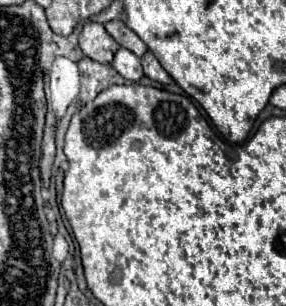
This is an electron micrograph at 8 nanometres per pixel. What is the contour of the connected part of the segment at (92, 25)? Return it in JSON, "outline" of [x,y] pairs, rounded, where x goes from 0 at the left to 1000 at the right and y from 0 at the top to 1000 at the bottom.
{"outline":[[[304,72],[283,92],[276,150],[290,176],[353,209],[388,209],[402,170],[416,163],[416,144],[395,131],[395,118],[374,111],[367,85],[346,72]]]}

